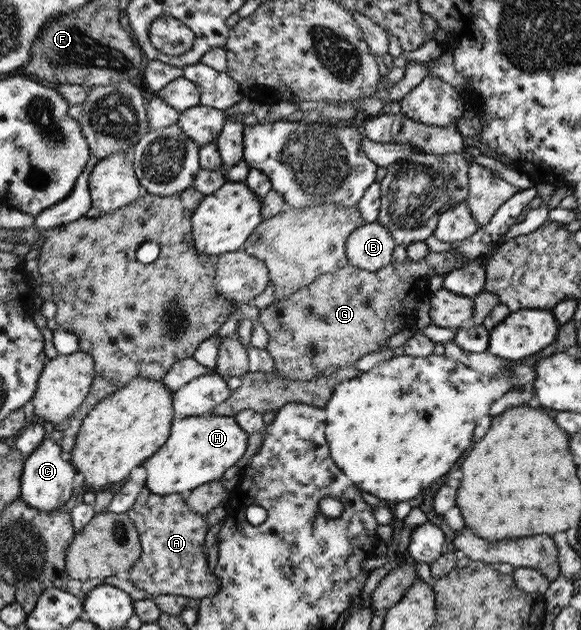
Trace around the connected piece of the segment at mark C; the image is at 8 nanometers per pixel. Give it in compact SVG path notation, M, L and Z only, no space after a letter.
M45 438L35 452L26 458L19 498L27 502L28 506L43 512L62 508L72 496L72 478L76 474L76 468L72 467L70 460L66 460L66 456L58 440Z

